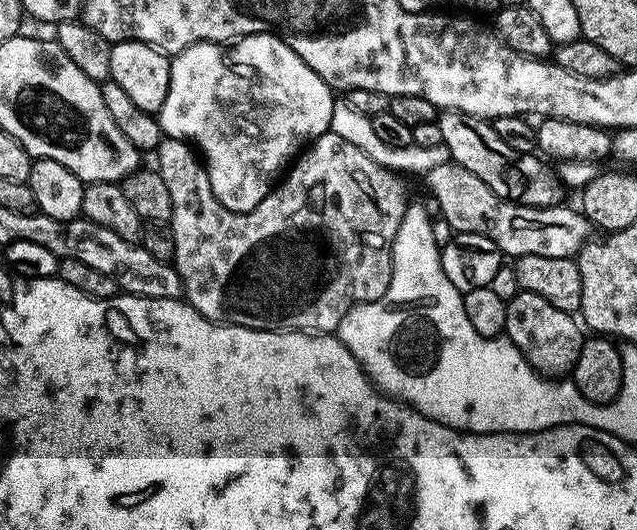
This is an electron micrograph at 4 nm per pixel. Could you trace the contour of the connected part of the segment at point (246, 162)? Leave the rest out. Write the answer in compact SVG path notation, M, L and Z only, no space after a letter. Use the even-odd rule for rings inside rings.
M249 34L226 46L197 42L172 59L169 71L169 91L159 111L162 131L196 147L219 204L231 212L251 212L268 196L275 179L286 164L294 161L298 151L308 147L314 138L330 133L334 87L327 85L276 34Z

